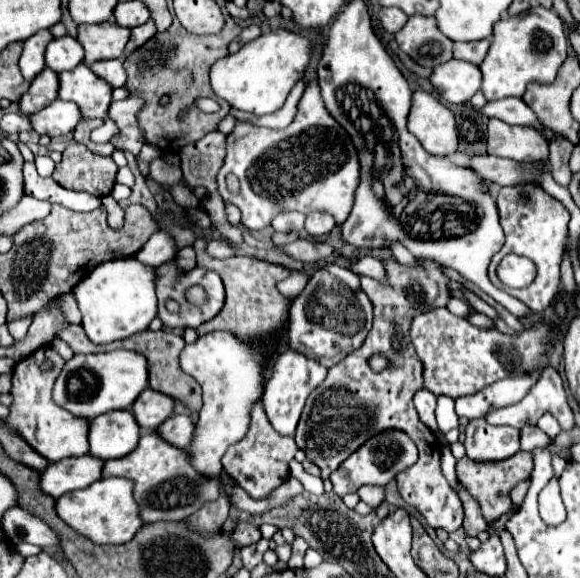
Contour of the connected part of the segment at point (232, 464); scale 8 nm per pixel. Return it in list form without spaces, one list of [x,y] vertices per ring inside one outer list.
[[[256,402],[252,406],[250,412],[250,428],[248,434],[232,444],[228,448],[228,452],[222,458],[222,466],[224,470],[254,498],[254,500],[262,500],[268,498],[280,484],[284,484],[290,476],[290,460],[294,458],[298,446],[294,442],[294,438],[290,436],[280,436],[268,422],[262,402]]]

